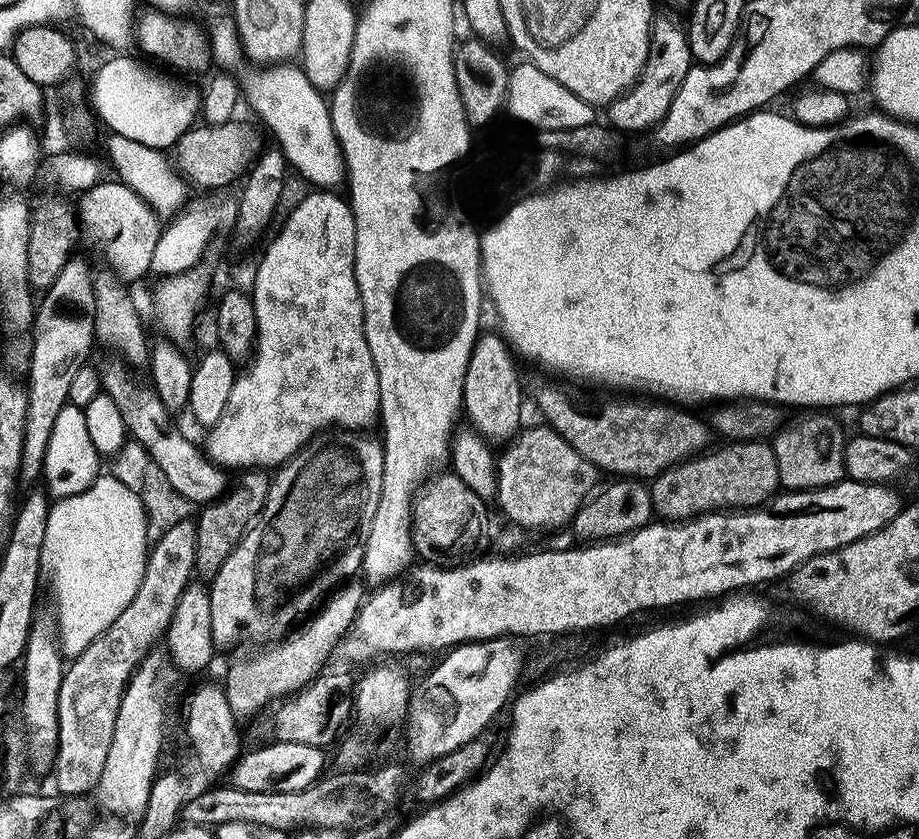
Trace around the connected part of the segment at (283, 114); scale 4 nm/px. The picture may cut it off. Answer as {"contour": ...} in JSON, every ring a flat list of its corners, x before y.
{"contour":[[284,62,281,68,264,68,261,72,248,72,242,83,242,96,250,107,256,111,256,116,272,131,275,147,288,160,289,169,296,172,304,180,312,183,316,190,336,190,340,184,345,183,345,166,343,154,340,152,339,142,336,140,335,131,331,124,329,101,306,78,303,67,291,68,291,63]]}

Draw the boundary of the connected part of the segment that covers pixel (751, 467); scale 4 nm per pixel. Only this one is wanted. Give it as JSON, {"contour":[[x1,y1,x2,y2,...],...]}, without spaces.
{"contour":[[738,440,721,444,721,448,713,447,707,452,700,453,699,456,684,461,683,464,668,468,651,481,652,510,661,521,691,520,694,516,702,516,705,512,713,510,757,509,767,505,777,495,780,479,778,478,778,462,774,458,771,443,763,440]]}

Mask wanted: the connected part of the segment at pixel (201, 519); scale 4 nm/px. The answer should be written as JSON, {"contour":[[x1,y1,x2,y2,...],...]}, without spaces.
{"contour":[[248,470,236,485,234,483,219,499,205,504,199,509,200,516,195,517,197,530,197,548,195,568,215,568,217,571,230,558,232,551,245,532,256,523,263,513,264,505,269,503,269,477,260,470]]}

